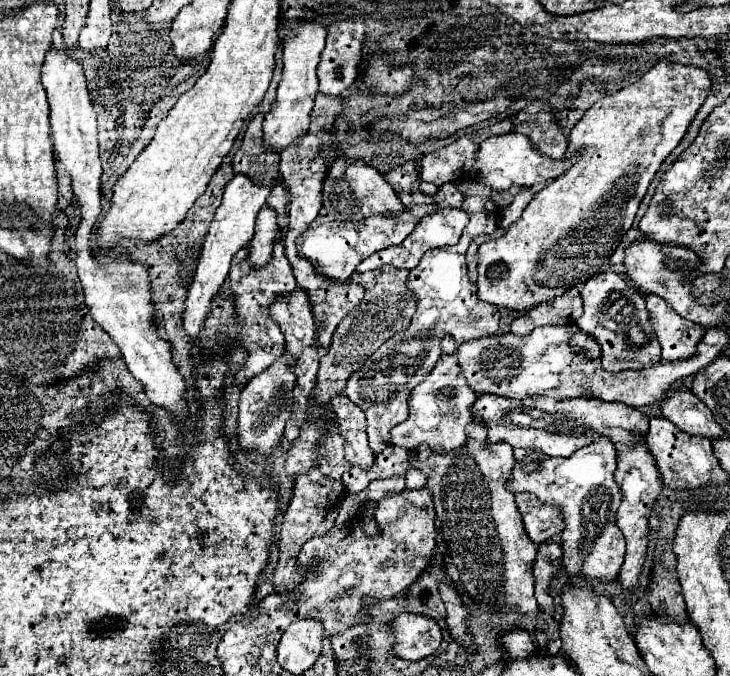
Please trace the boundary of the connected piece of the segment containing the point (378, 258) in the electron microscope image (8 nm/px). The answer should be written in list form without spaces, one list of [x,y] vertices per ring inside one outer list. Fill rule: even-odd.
[[[441,208],[435,214],[431,214],[429,218],[423,218],[423,222],[417,224],[417,228],[407,236],[405,242],[401,242],[397,246],[389,246],[385,250],[381,250],[379,254],[371,254],[365,262],[361,262],[361,266],[357,266],[357,272],[363,274],[367,270],[375,270],[381,264],[391,264],[391,266],[397,266],[397,268],[411,270],[411,268],[415,268],[419,264],[421,256],[427,250],[431,250],[431,248],[443,248],[443,246],[455,246],[459,242],[459,238],[461,238],[463,228],[467,226],[467,222],[469,222],[467,212],[463,212],[459,208]]]

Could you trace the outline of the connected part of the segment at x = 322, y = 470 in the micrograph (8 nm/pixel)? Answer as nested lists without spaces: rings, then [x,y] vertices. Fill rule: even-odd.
[[[333,426],[333,434],[329,434],[329,442],[325,442],[325,458],[309,470],[309,474],[301,474],[301,478],[295,480],[293,498],[289,502],[289,508],[283,516],[281,524],[281,536],[279,536],[279,562],[277,568],[271,572],[271,584],[282,590],[293,590],[305,576],[305,570],[297,566],[297,550],[311,538],[323,536],[331,530],[335,524],[341,498],[345,496],[345,488],[341,484],[341,476],[351,468],[345,462],[345,450],[343,450],[343,438],[339,436],[337,426]]]

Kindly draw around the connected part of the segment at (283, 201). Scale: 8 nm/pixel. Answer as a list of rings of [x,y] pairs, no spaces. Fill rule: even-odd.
[[[275,186],[273,194],[269,196],[267,206],[275,206],[275,210],[281,214],[281,228],[287,226],[287,202],[289,202],[289,194],[287,194],[285,186]]]

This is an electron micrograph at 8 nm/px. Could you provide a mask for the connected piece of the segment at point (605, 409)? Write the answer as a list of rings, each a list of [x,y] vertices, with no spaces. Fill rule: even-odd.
[[[495,394],[477,396],[475,404],[471,406],[471,416],[475,422],[487,428],[489,446],[497,442],[507,442],[513,448],[539,450],[549,456],[571,456],[579,446],[585,446],[585,442],[591,442],[597,434],[605,434],[607,438],[611,438],[611,442],[619,450],[615,482],[619,484],[623,494],[623,502],[617,510],[617,526],[627,540],[627,552],[625,562],[619,570],[619,582],[625,592],[633,592],[639,584],[639,576],[647,556],[649,514],[653,512],[653,504],[657,502],[663,490],[661,476],[655,468],[653,456],[649,454],[649,450],[645,450],[645,444],[641,442],[649,426],[649,418],[643,416],[637,408],[603,400],[585,400],[585,398],[555,400],[549,396],[513,400]]]

